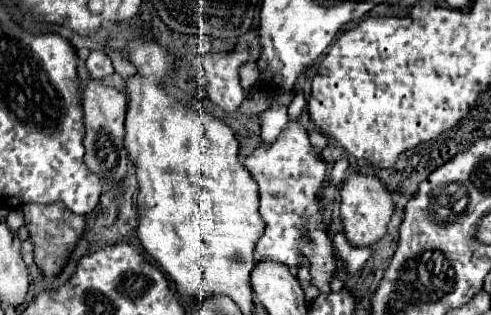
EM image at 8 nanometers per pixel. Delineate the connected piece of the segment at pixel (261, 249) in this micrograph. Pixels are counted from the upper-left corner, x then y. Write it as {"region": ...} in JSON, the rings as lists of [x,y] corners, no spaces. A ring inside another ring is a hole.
{"region":[[[289,121],[273,143],[257,145],[257,149],[243,159],[243,167],[259,185],[261,217],[267,223],[263,237],[257,241],[255,261],[263,259],[299,267],[299,255],[303,255],[309,261],[310,283],[321,293],[331,292],[330,281],[337,273],[333,243],[329,239],[333,203],[321,205],[327,165],[321,151],[309,143],[307,131],[297,121]],[[305,237],[309,241],[305,241]]]}

